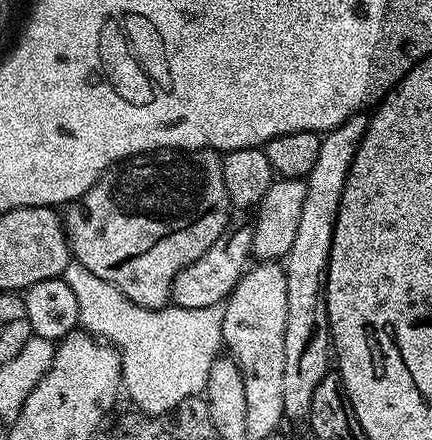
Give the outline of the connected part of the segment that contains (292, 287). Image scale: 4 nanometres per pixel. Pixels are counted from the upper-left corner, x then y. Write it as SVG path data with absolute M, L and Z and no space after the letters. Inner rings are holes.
M366 111L355 112L349 118L345 118L341 126L322 133L321 150L317 150L317 162L313 162L313 170L305 178L307 193L305 206L301 206L301 222L297 226L293 246L289 246L289 254L285 258L285 267L282 269L285 276L285 293L288 294L288 318L285 321L285 408L283 410L284 417L288 421L306 421L310 417L313 394L317 386L321 386L323 379L328 376L327 363L332 363L333 360L331 327L327 317L327 267L333 246L333 230L341 206L341 194L345 190L345 178L349 178L349 170L361 146L361 138L365 138L368 119Z

